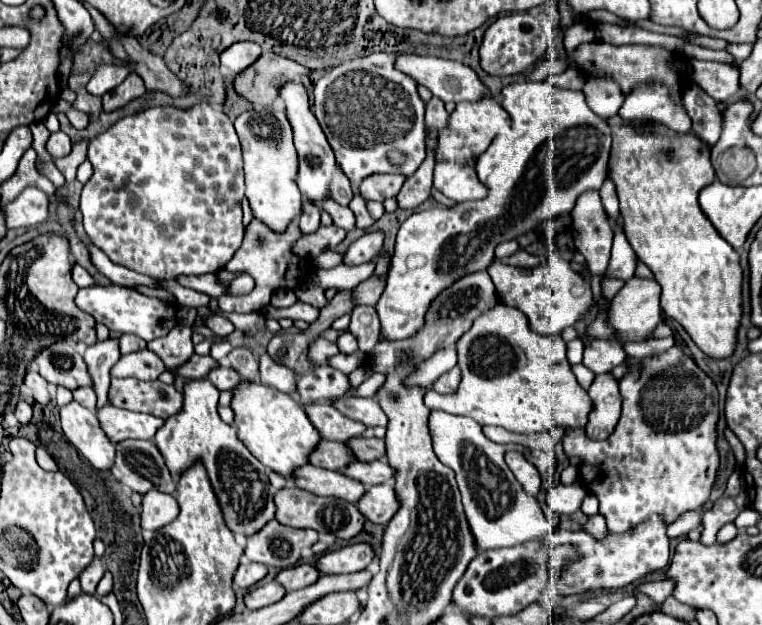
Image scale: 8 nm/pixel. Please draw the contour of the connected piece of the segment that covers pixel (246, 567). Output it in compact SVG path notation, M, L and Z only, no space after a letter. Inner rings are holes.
M243 561L235 573L235 589L251 589L253 585L257 585L263 577L267 575L267 567L259 565L259 563L251 563L251 561Z

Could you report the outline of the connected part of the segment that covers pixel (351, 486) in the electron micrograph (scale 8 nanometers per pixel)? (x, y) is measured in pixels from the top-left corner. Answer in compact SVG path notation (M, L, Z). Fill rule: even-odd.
M303 465L295 471L295 485L315 495L331 495L349 503L357 503L365 495L365 485L343 475L341 471L329 471L315 465Z

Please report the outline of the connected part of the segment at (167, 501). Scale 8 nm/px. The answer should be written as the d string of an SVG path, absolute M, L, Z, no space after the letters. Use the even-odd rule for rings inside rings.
M151 491L143 497L143 515L141 515L141 527L147 531L157 531L171 523L179 515L177 501L159 491Z

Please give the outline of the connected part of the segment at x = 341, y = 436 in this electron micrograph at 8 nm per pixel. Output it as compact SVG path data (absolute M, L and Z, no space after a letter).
M311 403L311 405L305 405L305 411L307 411L311 423L323 435L323 439L345 443L351 437L359 437L367 431L367 425L363 425L361 421L349 419L347 415L337 411L333 405Z

